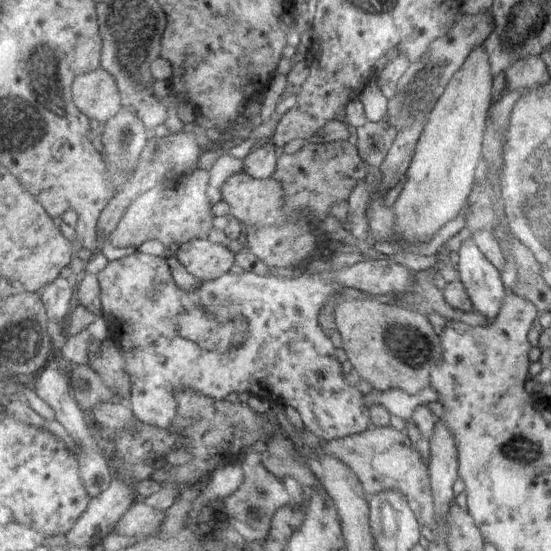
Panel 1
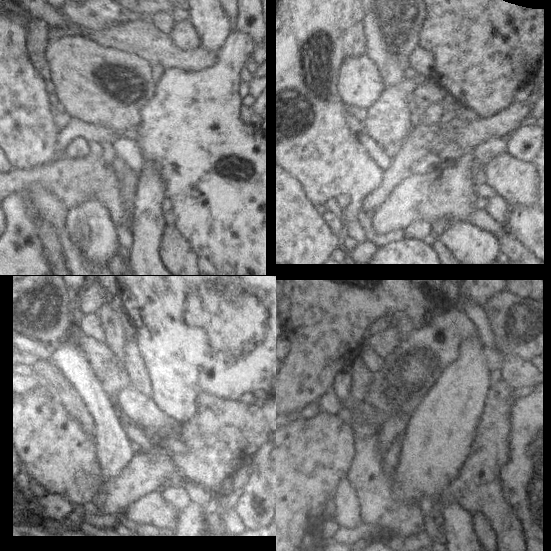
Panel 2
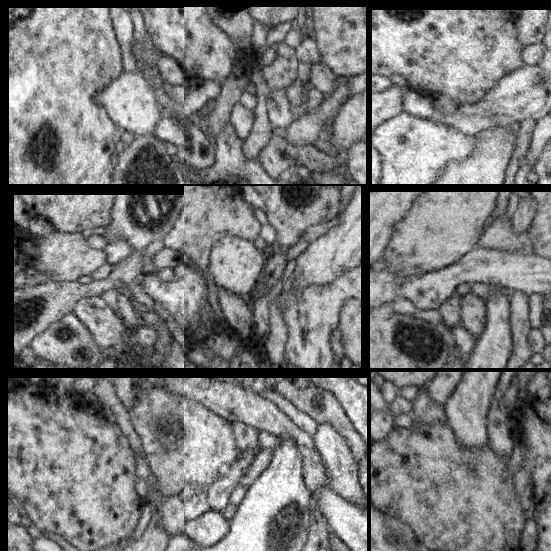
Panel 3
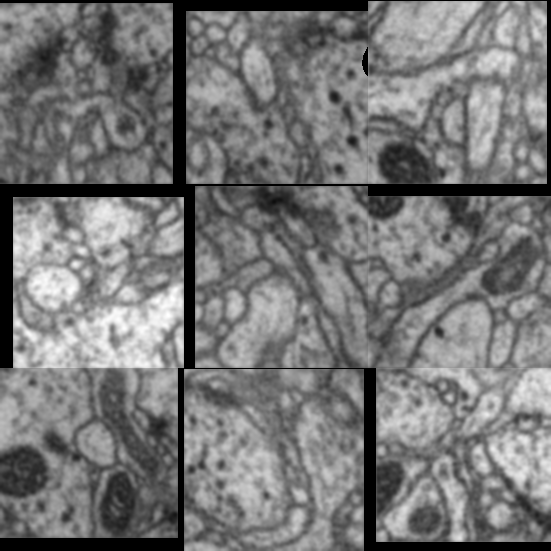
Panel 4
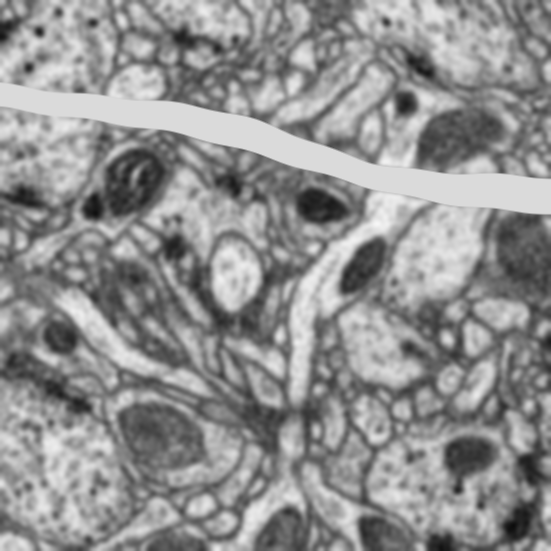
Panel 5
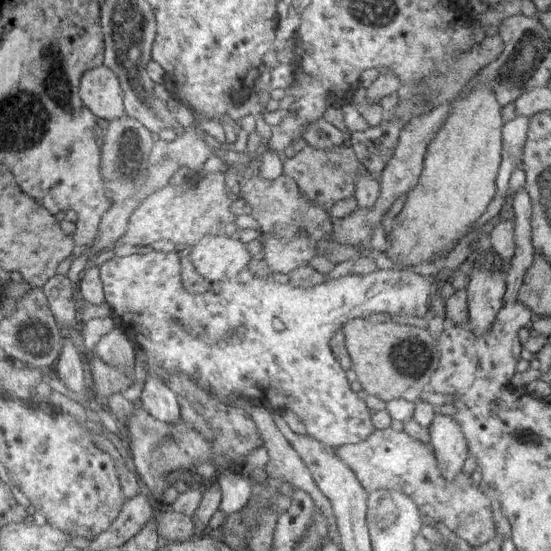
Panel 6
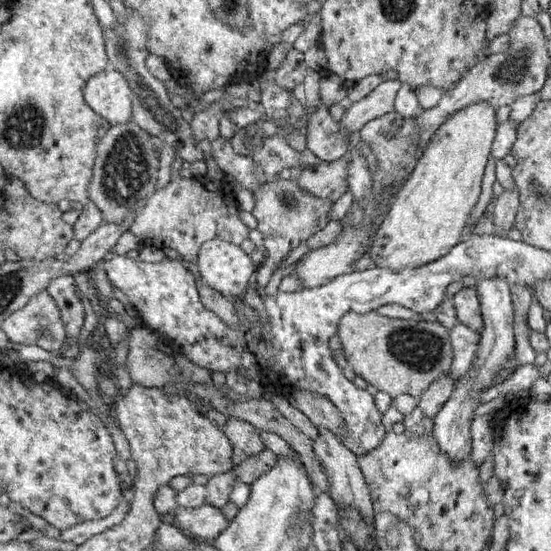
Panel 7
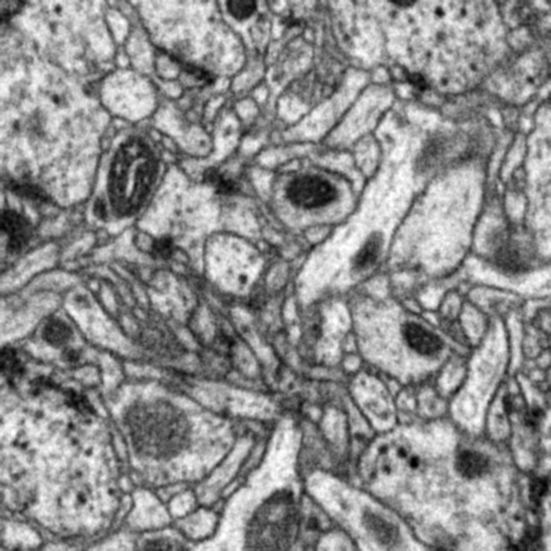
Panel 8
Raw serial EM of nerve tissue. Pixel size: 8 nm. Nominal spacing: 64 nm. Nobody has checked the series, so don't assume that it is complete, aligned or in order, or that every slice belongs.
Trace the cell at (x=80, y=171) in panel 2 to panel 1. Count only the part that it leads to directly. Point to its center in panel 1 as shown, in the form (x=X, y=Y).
(x=387, y=459)

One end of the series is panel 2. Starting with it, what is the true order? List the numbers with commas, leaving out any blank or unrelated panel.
2, 1, 6, 4, 7, 3, 8, 5

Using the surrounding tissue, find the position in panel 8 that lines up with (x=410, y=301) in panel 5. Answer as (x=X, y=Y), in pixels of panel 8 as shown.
(x=414, y=290)

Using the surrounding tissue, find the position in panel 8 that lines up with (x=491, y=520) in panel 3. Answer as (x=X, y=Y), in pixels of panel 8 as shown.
(x=488, y=521)

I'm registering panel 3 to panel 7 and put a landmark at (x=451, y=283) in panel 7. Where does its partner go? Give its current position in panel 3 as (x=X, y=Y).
(x=452, y=285)

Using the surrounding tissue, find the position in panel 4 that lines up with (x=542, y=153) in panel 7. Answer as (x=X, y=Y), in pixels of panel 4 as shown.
(x=543, y=359)

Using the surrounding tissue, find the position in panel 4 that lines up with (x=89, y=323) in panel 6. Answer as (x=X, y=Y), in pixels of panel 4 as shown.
(x=474, y=497)

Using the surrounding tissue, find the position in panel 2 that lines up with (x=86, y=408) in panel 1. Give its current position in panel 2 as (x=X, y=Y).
(x=112, y=385)

